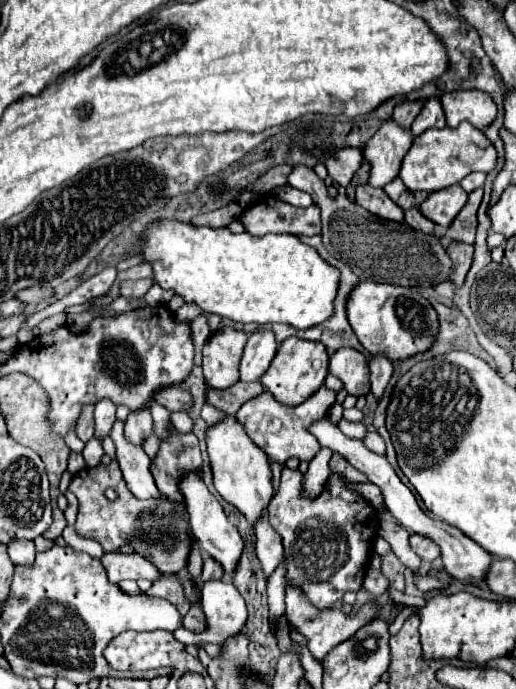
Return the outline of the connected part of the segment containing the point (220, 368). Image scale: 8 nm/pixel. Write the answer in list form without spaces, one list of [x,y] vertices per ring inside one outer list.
[[[224,326],[216,330],[204,344],[204,380],[214,388],[228,388],[236,384],[238,364],[244,352],[248,336],[240,330]]]

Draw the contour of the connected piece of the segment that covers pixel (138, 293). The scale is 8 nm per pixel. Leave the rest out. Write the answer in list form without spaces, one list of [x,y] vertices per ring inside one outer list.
[[[150,278],[136,280],[136,282],[126,280],[126,282],[122,282],[120,292],[122,292],[122,296],[124,296],[124,298],[142,298],[142,296],[150,290],[150,286],[152,286],[152,284],[154,284],[154,282],[152,282]]]

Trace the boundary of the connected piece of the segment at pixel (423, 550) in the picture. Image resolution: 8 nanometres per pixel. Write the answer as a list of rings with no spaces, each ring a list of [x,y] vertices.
[[[412,534],[412,536],[410,536],[410,546],[412,546],[412,550],[414,550],[424,562],[428,562],[428,564],[432,564],[432,562],[440,556],[438,544],[436,544],[434,540],[430,540],[428,536],[422,538],[422,534]]]

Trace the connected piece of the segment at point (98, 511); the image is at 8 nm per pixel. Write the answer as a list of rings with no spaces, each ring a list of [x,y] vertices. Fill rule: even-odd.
[[[112,460],[110,464],[98,464],[94,468],[84,468],[78,472],[78,478],[72,478],[72,484],[70,484],[70,490],[76,494],[78,502],[80,502],[80,512],[78,512],[78,520],[74,524],[76,532],[84,538],[92,538],[96,540],[106,552],[114,552],[118,550],[120,546],[128,544],[132,546],[132,550],[136,554],[142,554],[144,558],[148,558],[150,562],[154,562],[154,566],[158,568],[160,574],[168,576],[168,574],[178,574],[180,570],[186,568],[186,554],[190,554],[190,528],[188,528],[188,514],[186,514],[186,506],[184,502],[174,502],[174,500],[168,500],[168,498],[158,498],[158,500],[138,500],[134,498],[134,494],[130,494],[130,490],[126,488],[126,482],[122,478],[122,472],[118,468],[118,462]],[[106,488],[116,488],[118,490],[118,500],[120,504],[116,502],[110,502],[106,496],[104,496],[104,490]]]

